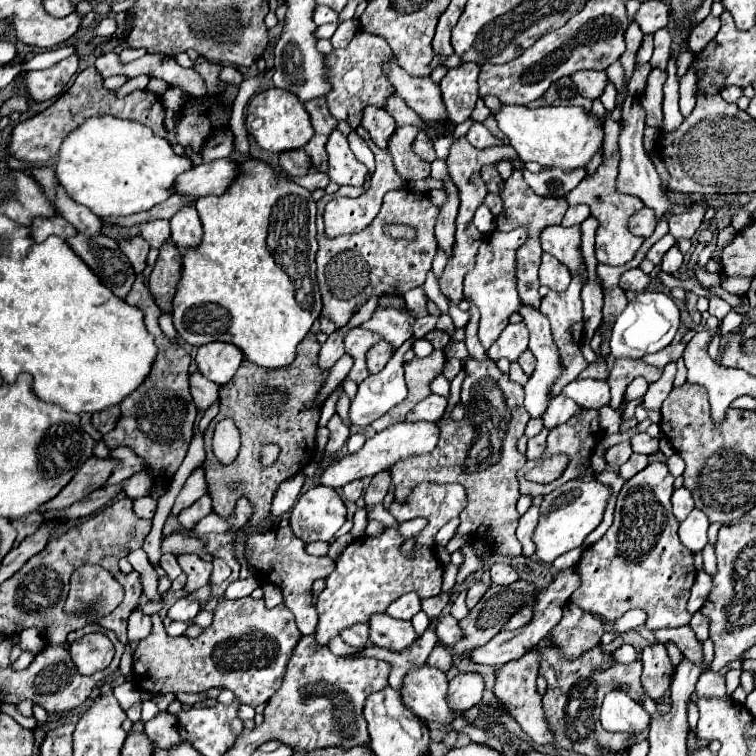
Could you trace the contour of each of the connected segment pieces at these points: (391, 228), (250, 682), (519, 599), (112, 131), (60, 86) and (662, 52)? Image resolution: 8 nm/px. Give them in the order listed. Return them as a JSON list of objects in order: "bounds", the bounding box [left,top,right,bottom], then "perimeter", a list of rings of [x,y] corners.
[{"bounds":[384,225,416,241],"perimeter":[[[386,225],[384,227],[386,235],[390,235],[392,239],[408,239],[408,241],[414,241],[416,239],[416,229],[410,227],[410,225]]]},{"bounds":[134,597,298,705],"perimeter":[[[244,597],[238,601],[228,601],[222,599],[218,607],[214,609],[214,621],[210,627],[202,631],[198,637],[168,637],[163,622],[158,613],[151,615],[152,633],[144,641],[140,641],[134,649],[134,683],[138,681],[142,691],[148,691],[152,695],[156,693],[202,693],[212,687],[222,687],[230,689],[238,701],[246,705],[260,705],[266,703],[276,689],[280,687],[280,681],[284,677],[286,661],[290,659],[290,649],[298,643],[298,633],[296,621],[292,611],[286,605],[278,605],[274,609],[268,609],[264,601],[254,601],[252,597]]]},{"bounds":[452,579,538,653],"perimeter":[[[518,579],[510,585],[492,585],[482,599],[478,601],[476,607],[470,609],[470,613],[460,621],[460,627],[464,631],[464,641],[460,641],[456,647],[452,647],[452,653],[464,653],[464,651],[472,651],[480,645],[486,645],[496,633],[502,631],[502,627],[510,621],[510,617],[522,609],[522,607],[534,607],[536,605],[536,597],[538,597],[538,589],[534,583]]]},{"bounds":[56,117,194,217],"perimeter":[[[92,117],[64,139],[56,163],[56,177],[74,201],[86,205],[98,217],[122,217],[148,211],[150,207],[166,201],[174,193],[176,177],[192,167],[194,163],[190,157],[176,155],[168,141],[154,135],[146,125],[116,117]]]},{"bounds":[22,55,78,101],"perimeter":[[[70,55],[46,71],[26,71],[22,85],[32,101],[48,101],[60,95],[72,75],[78,71],[78,55]]]},{"bounds":[650,27,670,69],"perimeter":[[[664,27],[664,29],[658,29],[654,33],[654,55],[652,55],[652,61],[650,65],[652,67],[658,67],[658,69],[666,69],[668,67],[668,35],[670,31]]]}]

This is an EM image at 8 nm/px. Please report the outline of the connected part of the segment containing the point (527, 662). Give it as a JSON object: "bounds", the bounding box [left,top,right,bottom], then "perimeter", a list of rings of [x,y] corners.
{"bounds":[494,649,552,745],"perimeter":[[[532,649],[522,659],[516,659],[516,661],[502,665],[502,669],[496,675],[494,695],[498,697],[500,703],[506,705],[508,713],[518,721],[522,731],[532,737],[534,743],[546,745],[546,743],[552,743],[552,733],[546,729],[544,711],[542,711],[542,695],[536,689],[536,677],[538,677],[540,663],[542,663],[542,653],[538,649]]]}

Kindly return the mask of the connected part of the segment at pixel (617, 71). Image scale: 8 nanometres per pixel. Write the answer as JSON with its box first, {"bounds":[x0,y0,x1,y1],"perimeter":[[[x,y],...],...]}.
{"bounds":[606,61,624,89],"perimeter":[[[614,61],[614,63],[606,69],[606,73],[608,73],[608,79],[614,81],[616,89],[620,89],[622,83],[624,83],[624,69],[622,69],[622,65],[620,65],[618,61]]]}

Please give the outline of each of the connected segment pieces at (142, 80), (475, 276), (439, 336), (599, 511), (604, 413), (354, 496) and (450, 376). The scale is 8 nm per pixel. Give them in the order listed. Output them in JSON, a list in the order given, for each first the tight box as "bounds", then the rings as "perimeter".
[{"bounds":[114,75,150,97],"perimeter":[[[146,75],[146,77],[134,77],[134,79],[128,79],[128,83],[126,83],[126,85],[122,85],[120,89],[116,89],[114,93],[116,93],[118,97],[124,97],[124,95],[128,95],[128,93],[132,93],[132,91],[144,89],[148,81],[150,81],[150,77],[148,77],[148,75]]]},{"bounds":[464,227,528,349],"perimeter":[[[524,227],[512,229],[508,233],[496,230],[492,235],[488,235],[478,249],[476,267],[464,279],[464,293],[470,293],[470,299],[480,309],[478,337],[486,349],[504,331],[504,327],[508,325],[508,317],[512,313],[518,313],[518,309],[520,309],[520,297],[518,297],[518,289],[516,289],[516,283],[518,283],[518,279],[516,279],[516,249],[526,241],[526,235],[528,233]]]},{"bounds":[424,329,450,349],"perimeter":[[[438,329],[430,331],[428,335],[424,335],[424,339],[428,339],[434,345],[434,349],[442,349],[450,341],[450,337],[444,331],[438,331]]]},{"bounds":[534,479,612,563],"perimeter":[[[598,479],[594,481],[568,481],[548,493],[540,505],[540,523],[534,533],[534,543],[536,543],[536,555],[544,563],[552,563],[558,555],[576,549],[582,545],[588,533],[592,533],[604,517],[606,505],[610,501],[612,489]]]},{"bounds":[598,406,621,434],"perimeter":[[[604,406],[598,410],[601,429],[606,434],[618,433],[621,425],[621,417],[616,410]]]},{"bounds":[342,481,364,501],"perimeter":[[[350,481],[350,483],[346,483],[346,485],[342,487],[342,491],[344,491],[344,497],[346,497],[348,501],[358,501],[358,497],[360,497],[362,491],[364,491],[364,483],[362,483],[362,481]]]},{"bounds":[442,358,462,382],"perimeter":[[[456,358],[447,359],[442,374],[451,382],[462,369],[462,363]]]}]

